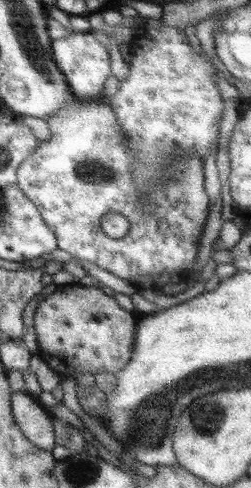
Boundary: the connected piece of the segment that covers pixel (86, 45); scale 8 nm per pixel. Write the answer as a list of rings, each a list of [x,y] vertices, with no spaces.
[[[91,31],[71,32],[65,37],[54,38],[52,48],[55,63],[65,75],[76,98],[89,101],[103,96],[105,82],[112,75],[111,58],[107,48],[91,34]]]

